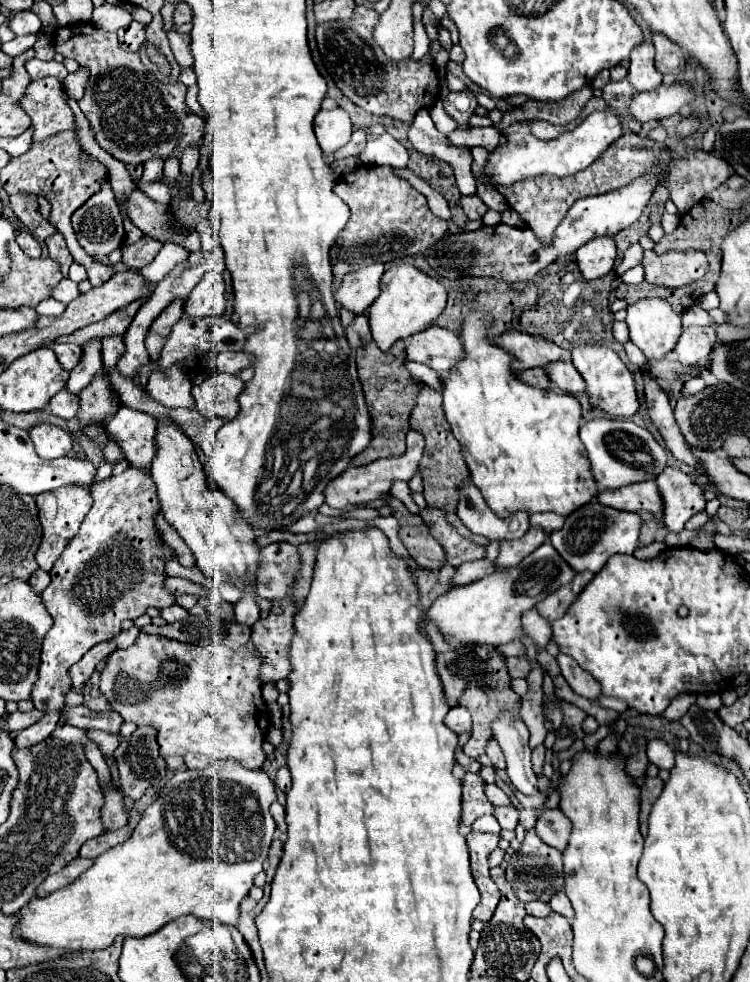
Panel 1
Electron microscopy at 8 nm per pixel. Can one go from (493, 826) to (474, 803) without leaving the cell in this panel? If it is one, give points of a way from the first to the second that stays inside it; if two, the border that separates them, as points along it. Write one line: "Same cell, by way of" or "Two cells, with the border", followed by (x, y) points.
Two cells, with the border (467, 829), (474, 823), (474, 820), (476, 820), (476, 818), (479, 818), (480, 816), (486, 814), (493, 815)

